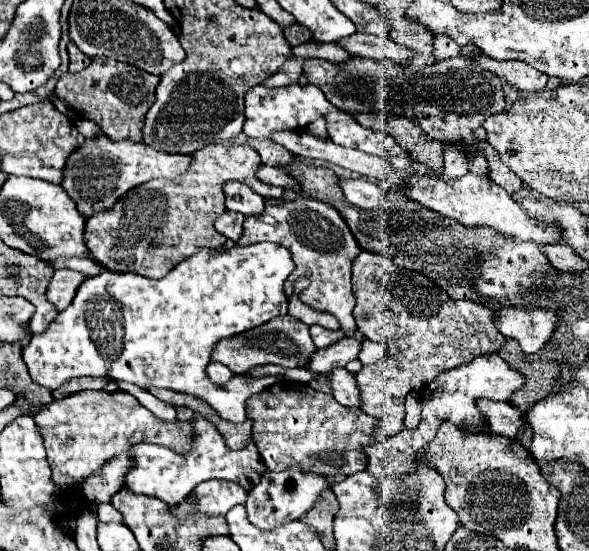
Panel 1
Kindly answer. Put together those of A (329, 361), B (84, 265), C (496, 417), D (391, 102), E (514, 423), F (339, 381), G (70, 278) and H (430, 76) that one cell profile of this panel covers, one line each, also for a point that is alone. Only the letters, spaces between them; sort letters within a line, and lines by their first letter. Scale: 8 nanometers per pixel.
A
B
C E
D H
F
G

